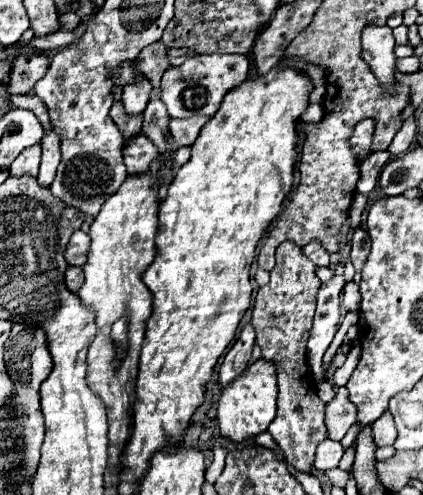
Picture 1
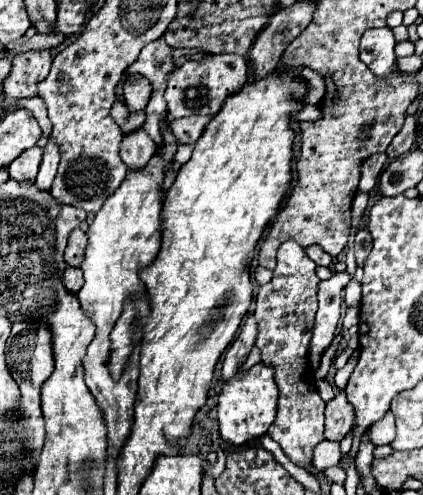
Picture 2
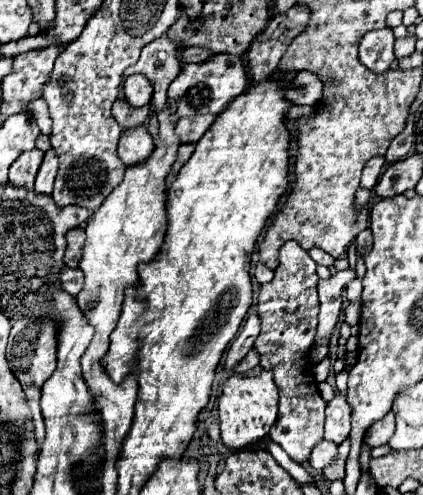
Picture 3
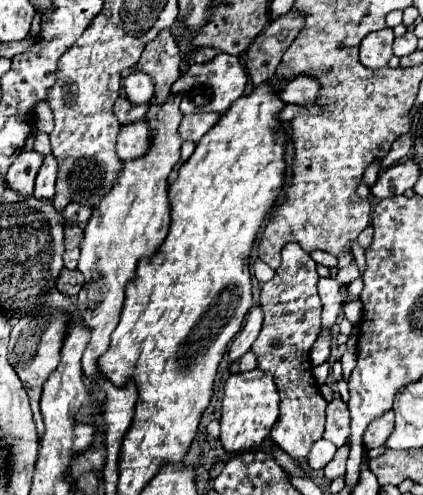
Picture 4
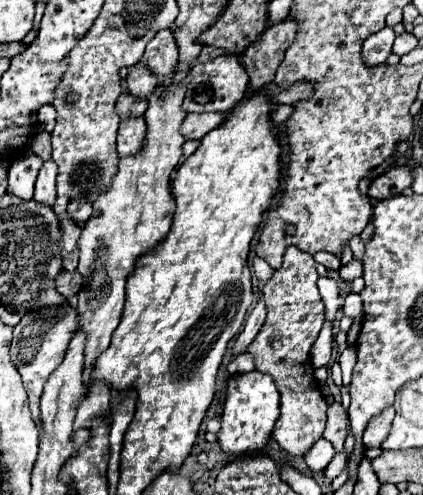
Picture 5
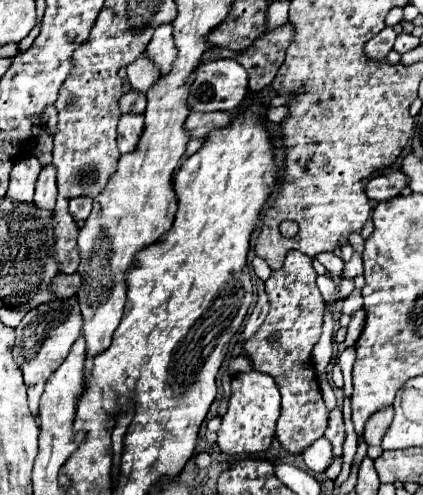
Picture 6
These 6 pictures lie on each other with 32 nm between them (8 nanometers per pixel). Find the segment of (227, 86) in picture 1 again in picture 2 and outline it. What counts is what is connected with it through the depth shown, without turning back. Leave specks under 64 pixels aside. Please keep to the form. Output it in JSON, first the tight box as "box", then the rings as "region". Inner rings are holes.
{"box":[164,54,248,118],"region":[[[208,54],[200,60],[188,60],[172,74],[168,74],[168,84],[164,92],[164,100],[168,104],[168,114],[172,118],[186,118],[194,114],[214,116],[226,96],[234,94],[248,80],[248,60],[236,54]]]}

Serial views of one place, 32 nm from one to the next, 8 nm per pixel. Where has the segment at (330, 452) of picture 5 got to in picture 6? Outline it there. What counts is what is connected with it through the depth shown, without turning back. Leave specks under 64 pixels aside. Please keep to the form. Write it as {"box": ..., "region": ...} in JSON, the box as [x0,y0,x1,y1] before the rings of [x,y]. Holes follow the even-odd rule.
{"box":[302,438,332,472],"region":[[[320,438],[312,446],[308,446],[302,456],[312,472],[324,472],[332,460],[332,444],[326,438]]]}

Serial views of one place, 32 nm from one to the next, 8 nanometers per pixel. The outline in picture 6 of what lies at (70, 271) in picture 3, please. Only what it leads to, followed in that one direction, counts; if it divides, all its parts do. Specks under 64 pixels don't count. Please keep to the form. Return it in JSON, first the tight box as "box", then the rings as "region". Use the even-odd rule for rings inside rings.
{"box":[52,274,80,298],"region":[[[56,274],[56,278],[52,280],[52,290],[56,292],[58,298],[68,298],[68,296],[74,296],[80,288],[80,278],[78,274]]]}

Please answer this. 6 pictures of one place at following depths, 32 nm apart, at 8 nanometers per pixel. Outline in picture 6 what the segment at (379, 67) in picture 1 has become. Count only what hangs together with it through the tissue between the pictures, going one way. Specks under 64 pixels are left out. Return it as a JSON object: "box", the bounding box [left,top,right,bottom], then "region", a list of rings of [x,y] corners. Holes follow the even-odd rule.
{"box":[364,28,396,62],"region":[[[384,28],[382,32],[378,32],[376,36],[372,36],[366,46],[364,46],[364,54],[368,56],[368,60],[372,62],[382,62],[388,52],[392,50],[394,46],[394,40],[396,40],[396,32],[392,28]]]}

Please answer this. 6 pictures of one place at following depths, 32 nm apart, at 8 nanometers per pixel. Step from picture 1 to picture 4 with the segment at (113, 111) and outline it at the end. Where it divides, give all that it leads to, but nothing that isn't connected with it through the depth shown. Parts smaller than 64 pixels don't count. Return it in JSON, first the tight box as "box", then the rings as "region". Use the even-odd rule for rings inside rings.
{"box":[114,96,148,126],"region":[[[120,96],[114,104],[114,114],[118,118],[118,122],[122,126],[128,126],[128,124],[134,124],[134,122],[140,122],[146,118],[146,112],[148,112],[148,104],[140,104],[140,106],[134,106],[126,96]]]}

